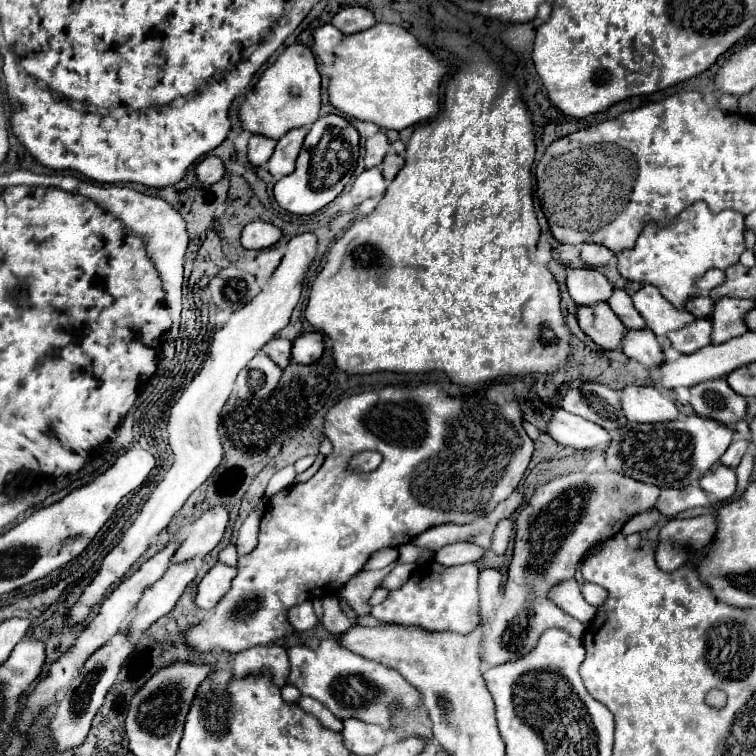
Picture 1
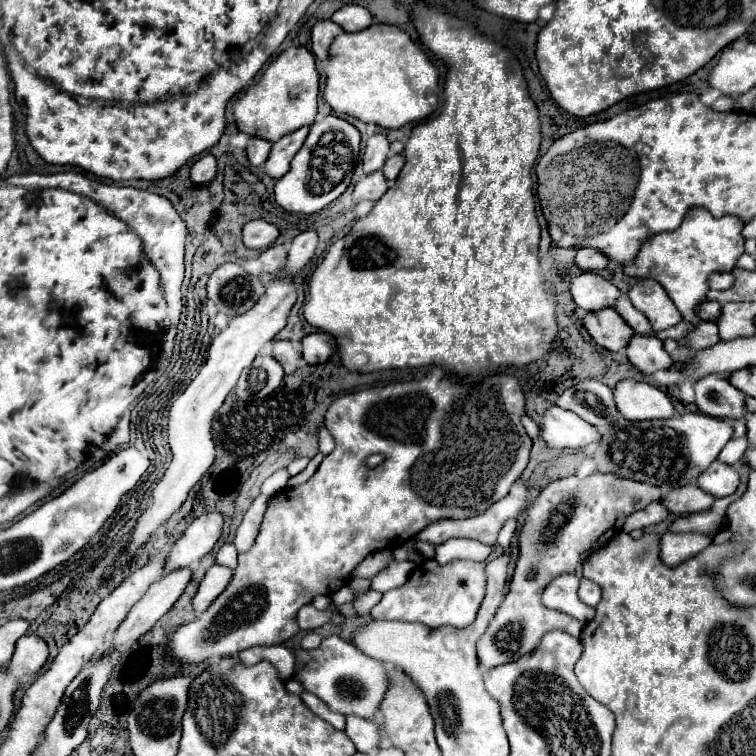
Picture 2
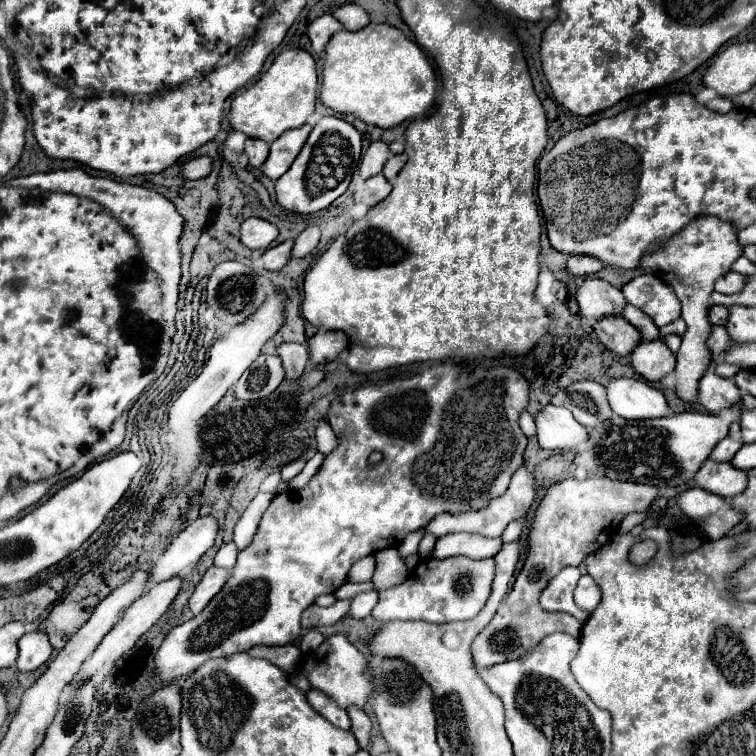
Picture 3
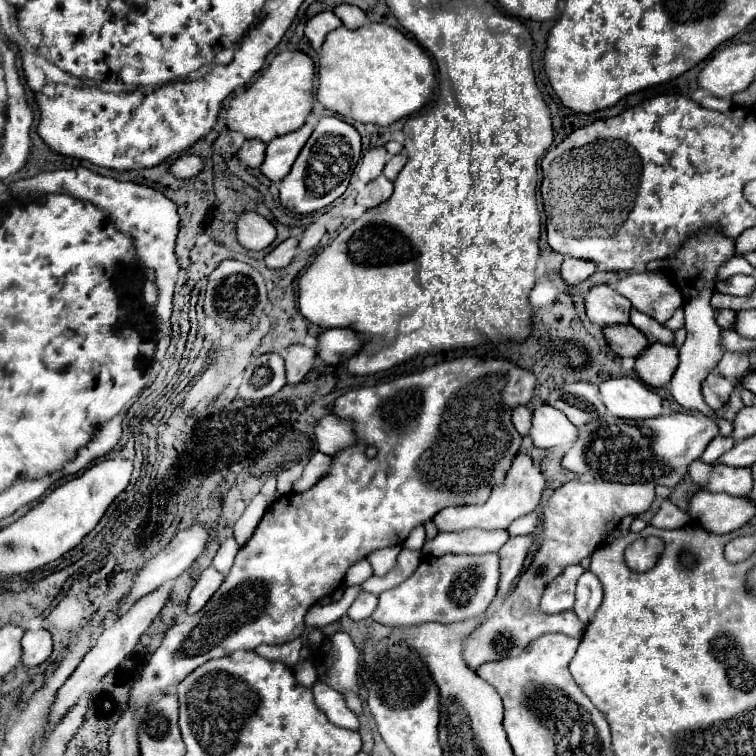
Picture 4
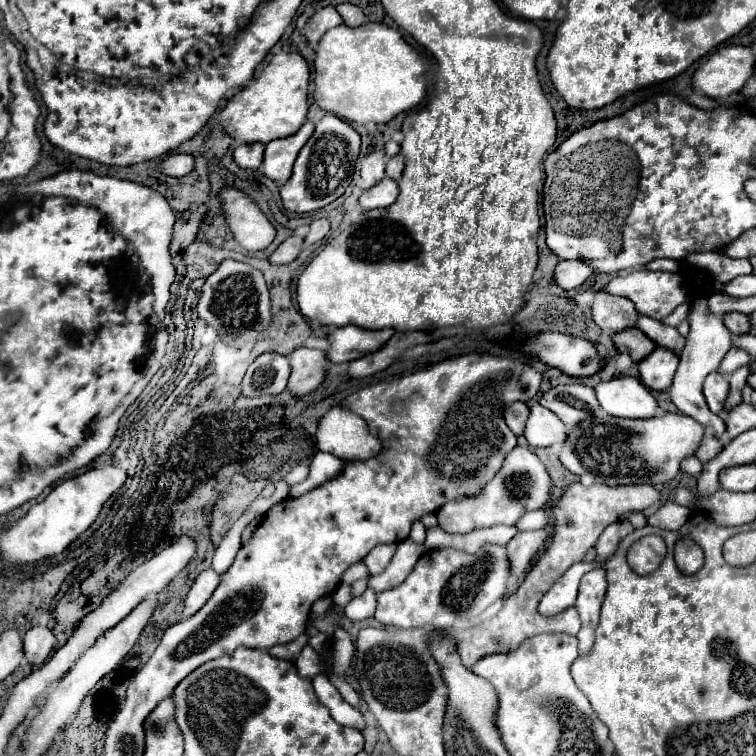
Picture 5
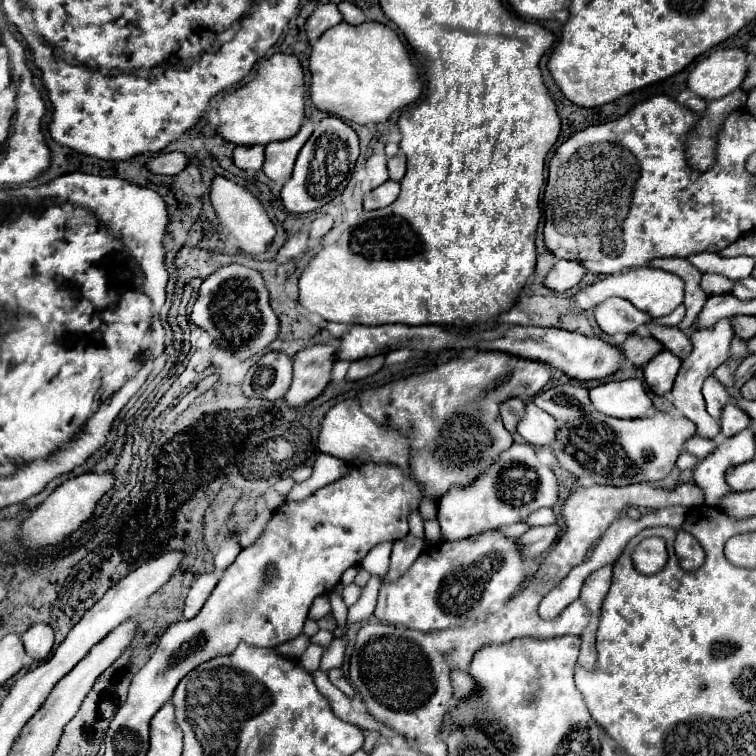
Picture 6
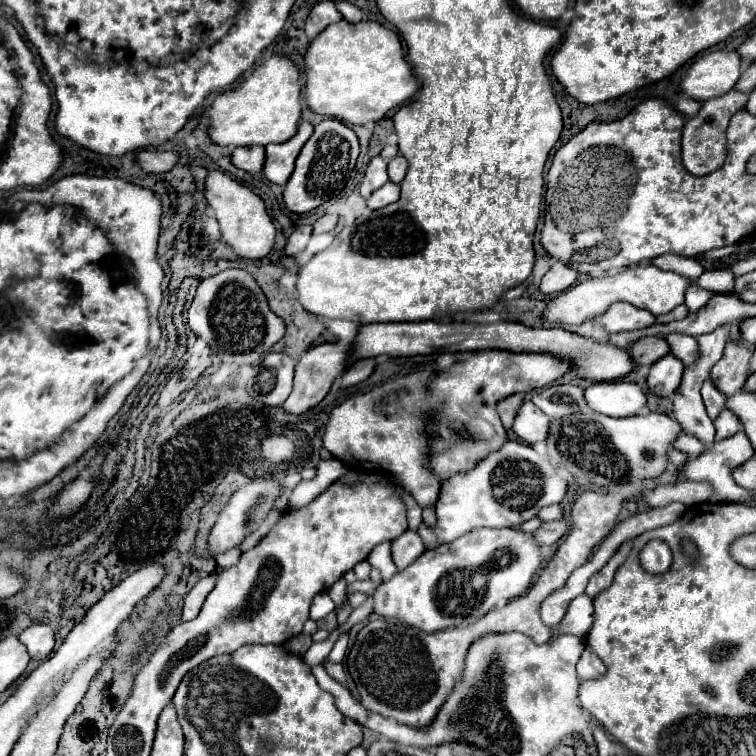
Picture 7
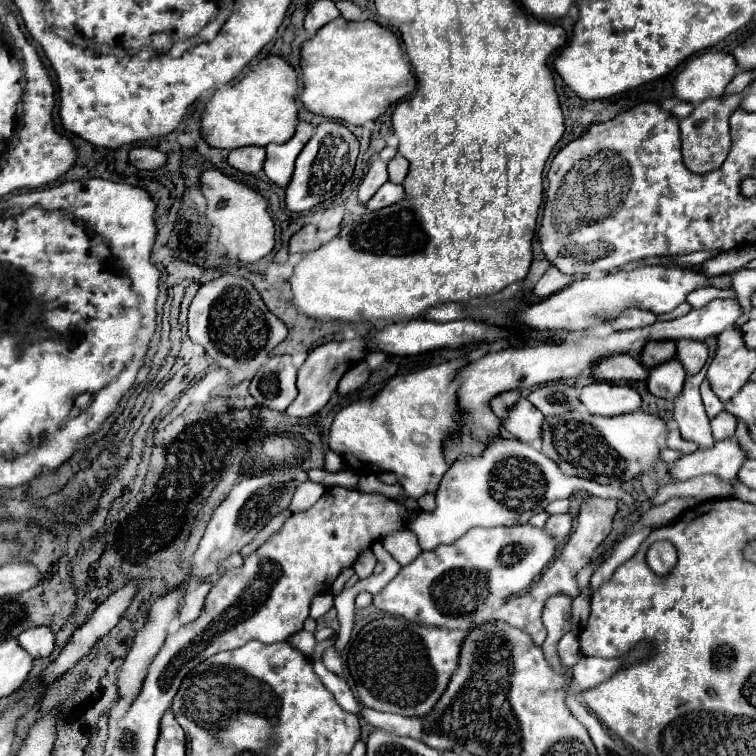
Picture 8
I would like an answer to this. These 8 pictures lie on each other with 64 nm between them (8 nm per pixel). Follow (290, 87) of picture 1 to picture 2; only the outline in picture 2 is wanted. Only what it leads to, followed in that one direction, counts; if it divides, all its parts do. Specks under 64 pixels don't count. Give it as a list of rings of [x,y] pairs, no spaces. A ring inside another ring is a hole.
[[[288,48],[284,50],[260,76],[254,86],[248,86],[246,92],[234,102],[234,120],[240,132],[248,136],[266,138],[266,132],[272,132],[272,142],[280,140],[284,134],[294,132],[296,128],[314,124],[318,102],[318,72],[314,66],[314,56],[306,48]]]

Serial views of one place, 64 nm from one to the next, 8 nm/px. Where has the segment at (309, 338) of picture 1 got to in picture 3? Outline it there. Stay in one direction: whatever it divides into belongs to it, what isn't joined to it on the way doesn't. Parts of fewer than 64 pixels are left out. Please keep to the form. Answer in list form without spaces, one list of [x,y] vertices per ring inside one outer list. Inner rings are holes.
[[[318,332],[310,338],[310,360],[314,364],[328,364],[348,350],[348,336],[344,332]]]

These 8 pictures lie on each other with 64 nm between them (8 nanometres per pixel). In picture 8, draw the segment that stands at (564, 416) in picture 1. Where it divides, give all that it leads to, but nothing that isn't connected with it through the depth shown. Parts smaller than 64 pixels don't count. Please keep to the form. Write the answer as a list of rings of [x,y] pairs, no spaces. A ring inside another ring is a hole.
[[[520,398],[516,406],[508,410],[508,416],[502,418],[500,422],[514,438],[522,442],[534,442],[534,440],[540,440],[544,416],[530,400]]]

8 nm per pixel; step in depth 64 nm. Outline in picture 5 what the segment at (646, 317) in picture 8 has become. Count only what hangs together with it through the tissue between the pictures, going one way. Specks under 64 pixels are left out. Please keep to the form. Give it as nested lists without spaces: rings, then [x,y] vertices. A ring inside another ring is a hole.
[[[596,292],[596,300],[592,304],[592,318],[602,328],[602,332],[616,334],[624,328],[636,327],[636,320],[640,318],[640,314],[628,298]]]

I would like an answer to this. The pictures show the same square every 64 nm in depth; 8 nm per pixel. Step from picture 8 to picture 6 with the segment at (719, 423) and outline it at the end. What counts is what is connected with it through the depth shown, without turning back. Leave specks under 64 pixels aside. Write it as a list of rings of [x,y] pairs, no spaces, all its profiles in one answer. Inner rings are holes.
[[[728,404],[724,410],[722,410],[722,418],[720,418],[720,434],[724,438],[730,438],[734,434],[738,434],[740,430],[748,428],[750,426],[750,420],[744,412],[740,412],[740,408],[736,404]]]

